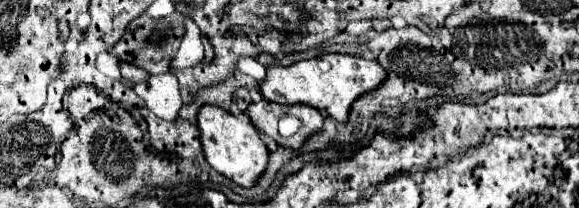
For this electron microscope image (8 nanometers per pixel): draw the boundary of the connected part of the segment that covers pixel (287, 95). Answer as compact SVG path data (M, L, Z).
M330 53L322 59L298 61L290 67L268 67L266 79L260 83L260 93L264 95L266 101L280 105L306 103L310 107L316 107L318 111L324 111L324 115L328 117L346 123L352 103L360 99L364 93L378 89L384 81L386 81L386 69L382 69L378 61L366 61L362 57Z

